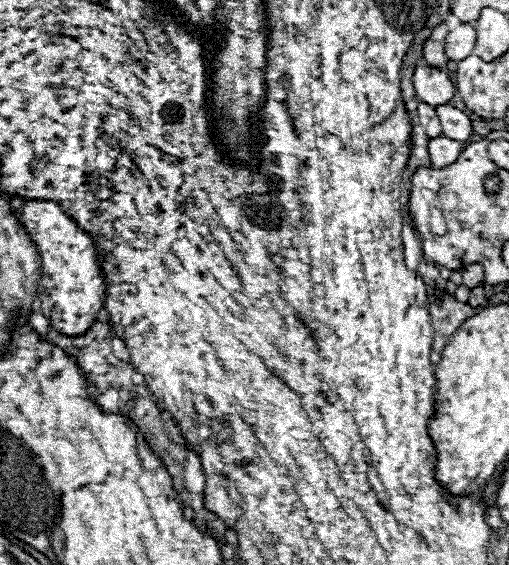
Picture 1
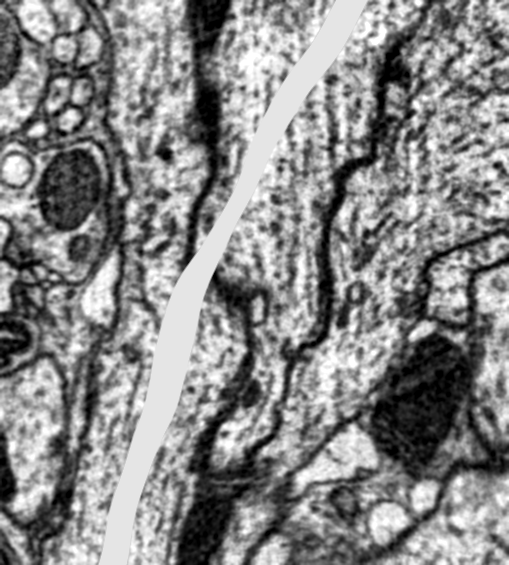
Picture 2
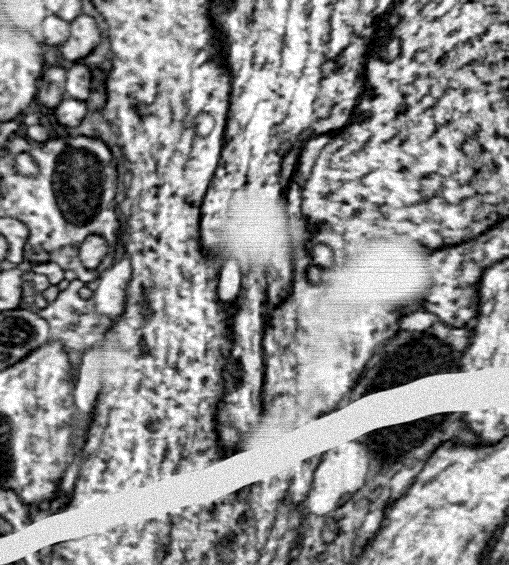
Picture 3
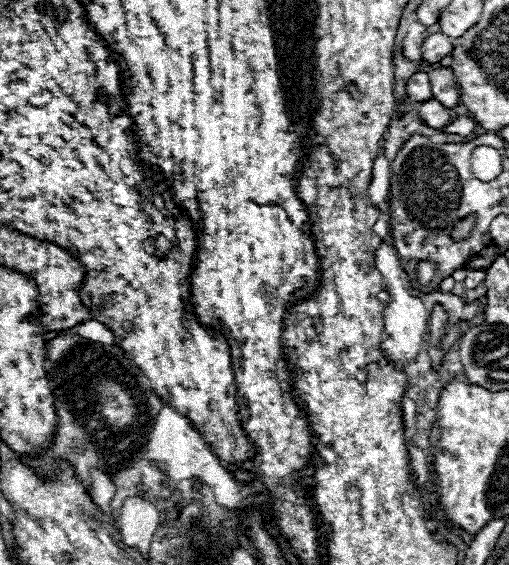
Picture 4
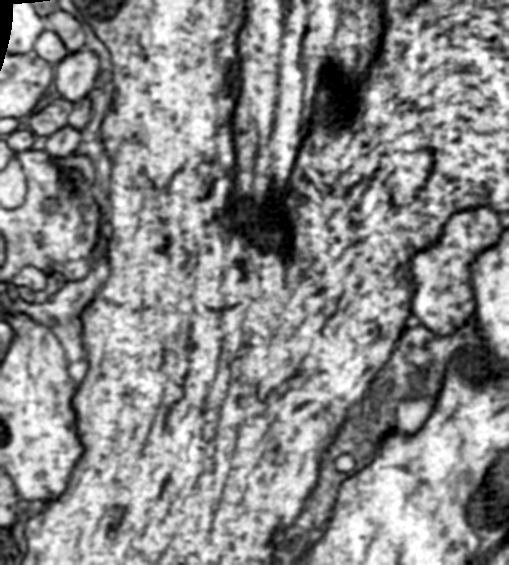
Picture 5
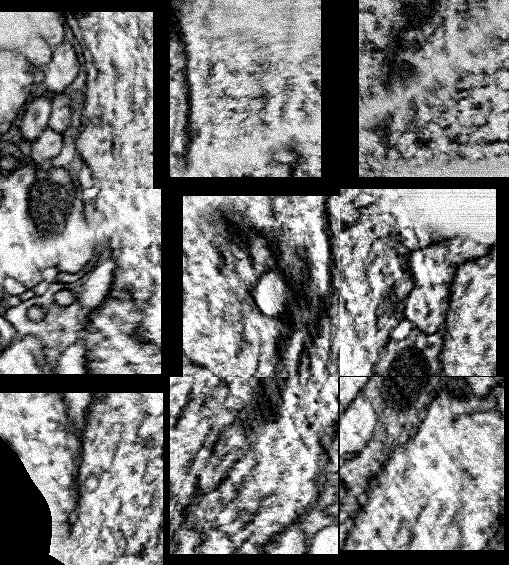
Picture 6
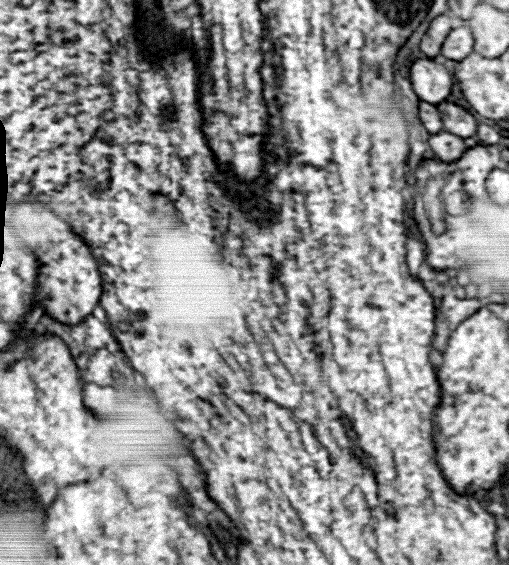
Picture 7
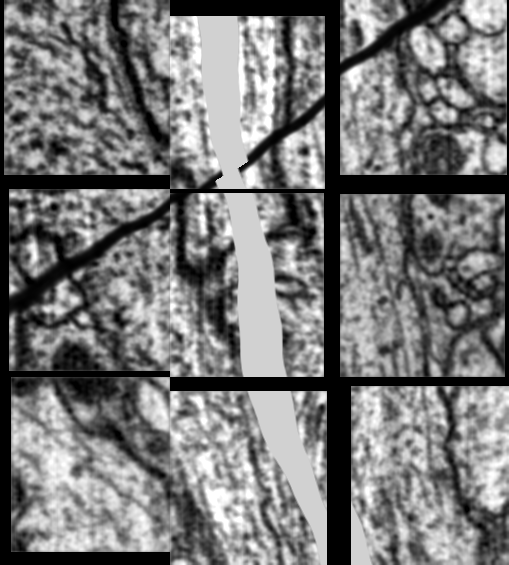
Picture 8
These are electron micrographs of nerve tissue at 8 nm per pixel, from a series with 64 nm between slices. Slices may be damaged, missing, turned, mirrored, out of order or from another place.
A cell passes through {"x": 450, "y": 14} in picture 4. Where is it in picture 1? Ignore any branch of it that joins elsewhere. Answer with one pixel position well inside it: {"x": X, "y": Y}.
{"x": 494, "y": 36}

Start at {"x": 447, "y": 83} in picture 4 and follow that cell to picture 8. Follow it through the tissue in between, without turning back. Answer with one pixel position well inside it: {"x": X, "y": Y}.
{"x": 450, "y": 91}

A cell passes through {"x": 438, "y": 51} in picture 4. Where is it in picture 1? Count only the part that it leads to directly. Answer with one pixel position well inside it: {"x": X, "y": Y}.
{"x": 459, "y": 44}

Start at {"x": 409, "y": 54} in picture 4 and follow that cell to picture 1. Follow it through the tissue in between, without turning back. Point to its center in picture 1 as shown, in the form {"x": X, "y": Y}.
{"x": 431, "y": 85}

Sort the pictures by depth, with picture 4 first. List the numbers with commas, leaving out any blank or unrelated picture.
4, 2, 3, 6, 8, 5, 7, 1

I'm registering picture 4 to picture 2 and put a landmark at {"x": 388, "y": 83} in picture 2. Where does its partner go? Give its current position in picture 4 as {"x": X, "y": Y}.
{"x": 121, "y": 82}

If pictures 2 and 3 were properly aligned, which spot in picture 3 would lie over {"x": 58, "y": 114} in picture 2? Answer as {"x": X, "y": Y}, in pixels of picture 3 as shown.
{"x": 58, "y": 100}

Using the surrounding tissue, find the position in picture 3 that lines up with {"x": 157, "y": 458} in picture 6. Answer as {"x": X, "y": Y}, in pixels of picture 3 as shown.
{"x": 161, "y": 441}

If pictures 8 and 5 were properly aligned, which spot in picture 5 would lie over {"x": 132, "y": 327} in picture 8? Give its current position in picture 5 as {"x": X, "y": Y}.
{"x": 368, "y": 339}

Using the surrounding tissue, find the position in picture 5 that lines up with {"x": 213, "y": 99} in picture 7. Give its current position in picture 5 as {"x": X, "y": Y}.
{"x": 292, "y": 100}

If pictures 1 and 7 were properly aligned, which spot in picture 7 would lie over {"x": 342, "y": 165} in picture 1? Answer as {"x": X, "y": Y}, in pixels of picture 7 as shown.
{"x": 338, "y": 166}

